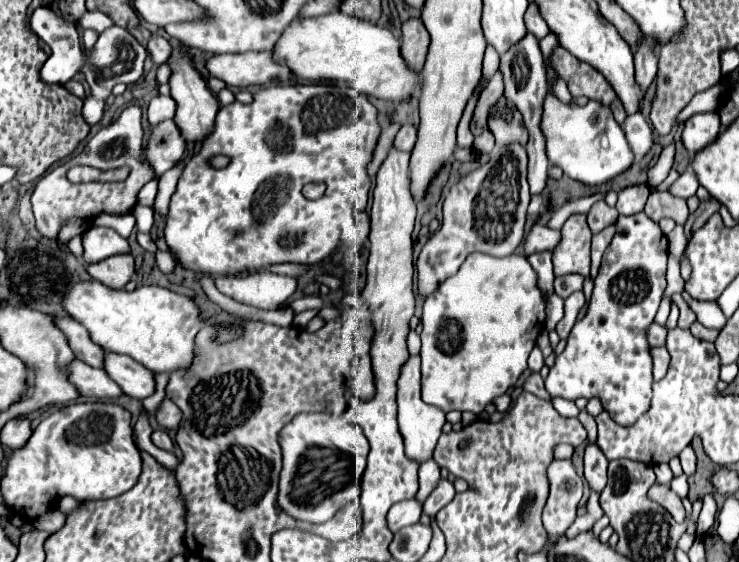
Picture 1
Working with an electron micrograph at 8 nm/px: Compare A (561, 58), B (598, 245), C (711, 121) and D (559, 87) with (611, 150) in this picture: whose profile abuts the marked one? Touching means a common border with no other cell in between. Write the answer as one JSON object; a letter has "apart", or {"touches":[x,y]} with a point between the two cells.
{"A":{"touches":[599,102]},"B":"apart","C":"apart","D":{"touches":[561,100]}}

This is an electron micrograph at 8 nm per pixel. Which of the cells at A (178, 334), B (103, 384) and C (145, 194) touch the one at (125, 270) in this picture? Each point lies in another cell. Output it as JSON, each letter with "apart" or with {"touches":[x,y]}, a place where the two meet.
{"A":{"touches":[106,285]},"B":"apart","C":"apart"}

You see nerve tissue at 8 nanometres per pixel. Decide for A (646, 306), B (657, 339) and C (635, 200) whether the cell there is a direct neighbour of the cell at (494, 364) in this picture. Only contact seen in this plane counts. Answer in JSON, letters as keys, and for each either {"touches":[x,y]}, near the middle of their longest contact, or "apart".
{"A":"apart","B":"apart","C":"apart"}

